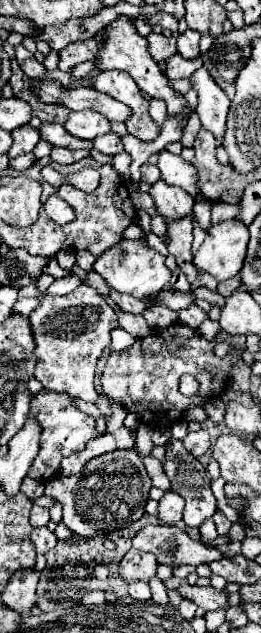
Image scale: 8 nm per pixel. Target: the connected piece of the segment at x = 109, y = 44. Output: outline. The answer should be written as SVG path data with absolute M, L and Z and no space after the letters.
M118 16L110 26L108 26L108 32L106 32L106 44L104 48L100 50L98 58L96 58L96 64L100 70L124 70L128 72L134 82L138 84L138 88L142 92L146 92L150 98L158 98L162 102L166 102L166 108L168 108L168 116L184 116L188 112L188 106L186 106L186 98L182 94L178 94L166 74L160 70L158 62L150 56L148 52L148 40L142 38L138 32L136 32L136 26L130 22L128 16Z

